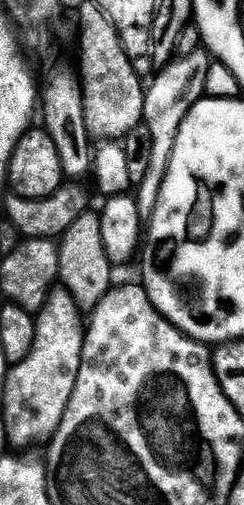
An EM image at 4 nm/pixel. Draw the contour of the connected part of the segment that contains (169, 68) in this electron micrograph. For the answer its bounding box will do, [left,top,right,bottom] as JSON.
[136,46,212,218]

